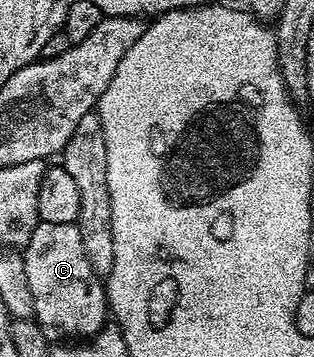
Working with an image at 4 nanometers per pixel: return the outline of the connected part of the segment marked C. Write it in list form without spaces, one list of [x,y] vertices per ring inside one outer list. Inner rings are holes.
[[[38,221],[23,253],[25,279],[31,288],[31,300],[35,300],[33,318],[42,330],[66,334],[69,340],[84,340],[103,329],[107,324],[105,282],[91,268],[76,224]]]

